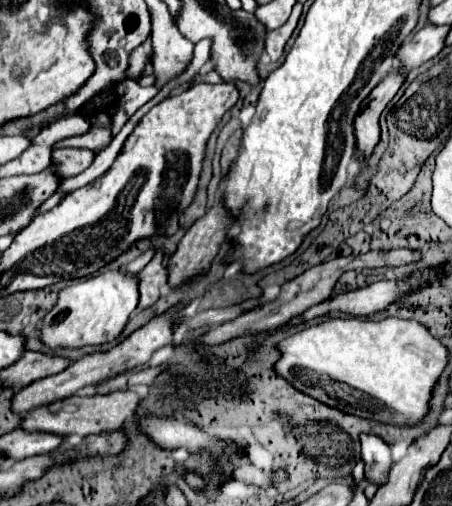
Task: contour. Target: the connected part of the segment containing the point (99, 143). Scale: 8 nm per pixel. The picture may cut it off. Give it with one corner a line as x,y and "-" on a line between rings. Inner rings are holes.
91,128
89,132
83,135
67,138
56,143
53,149
63,147
87,148
90,150
103,149
107,147
111,141
111,131
109,129

